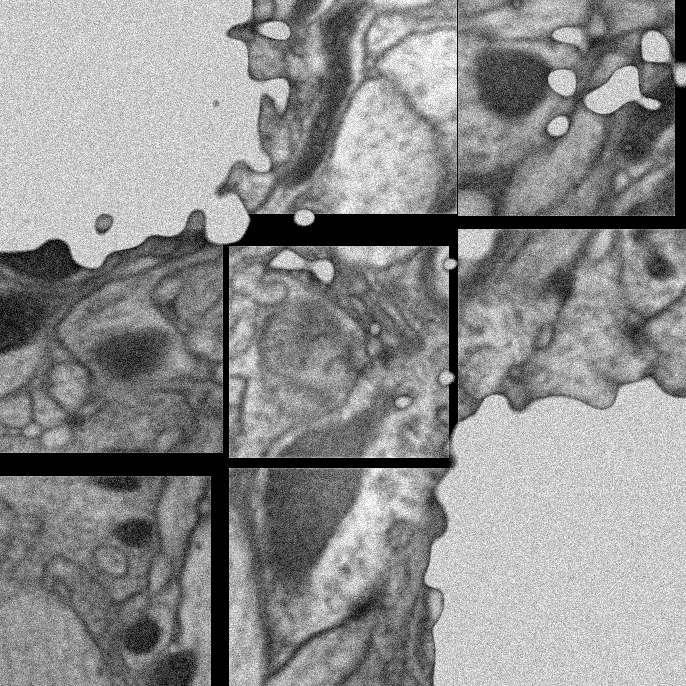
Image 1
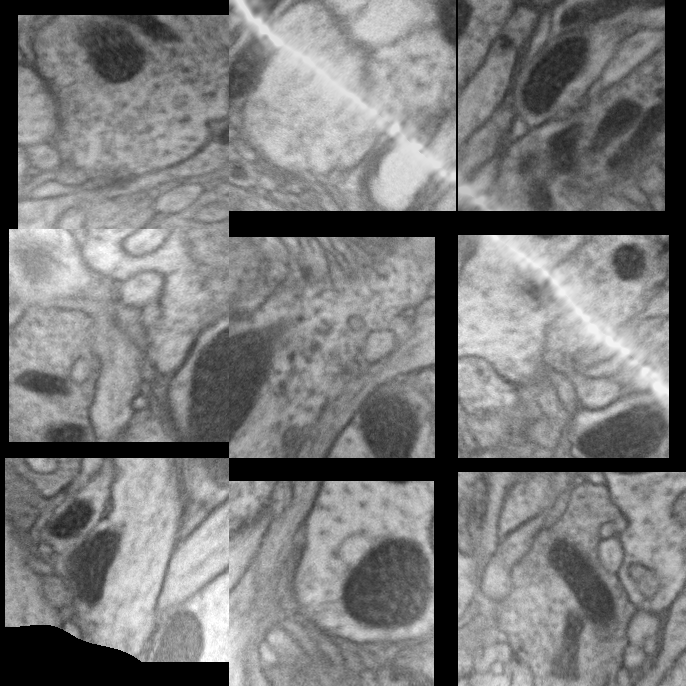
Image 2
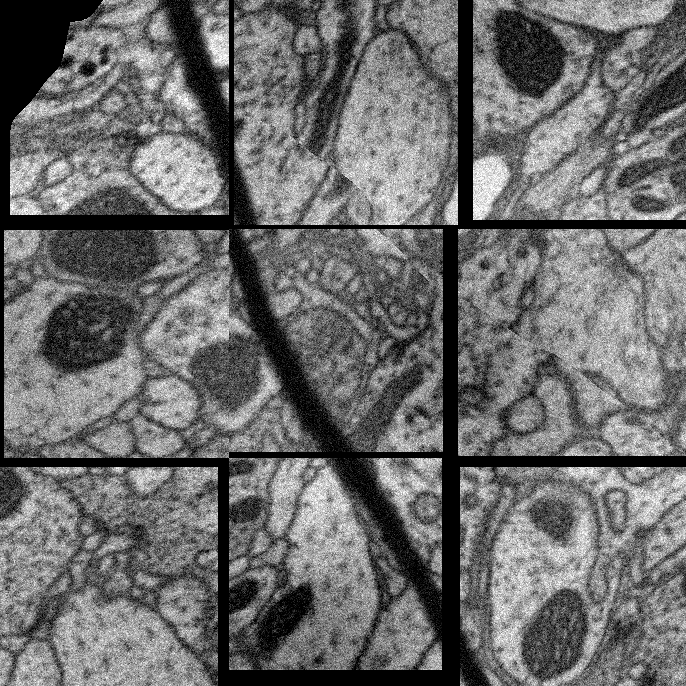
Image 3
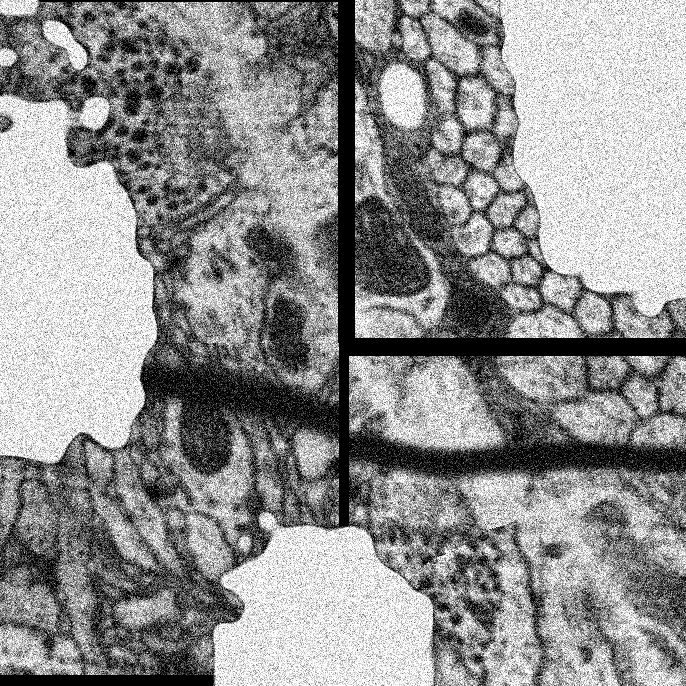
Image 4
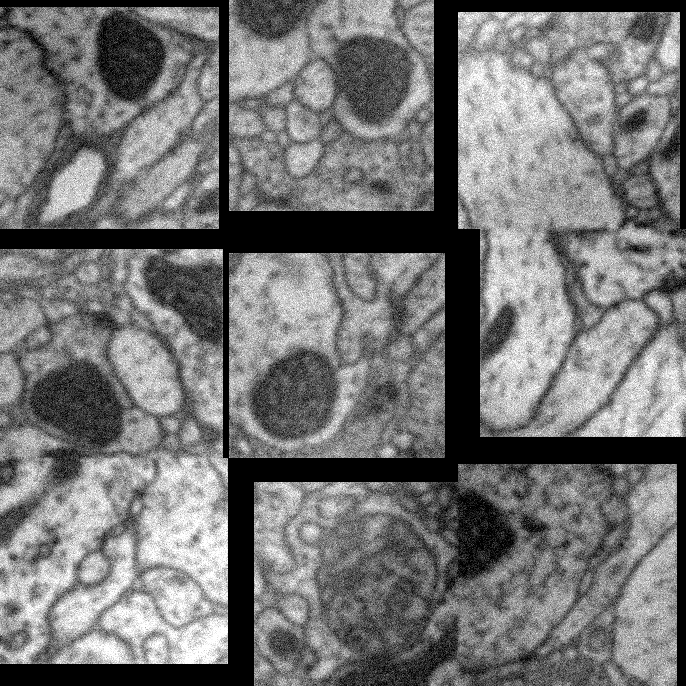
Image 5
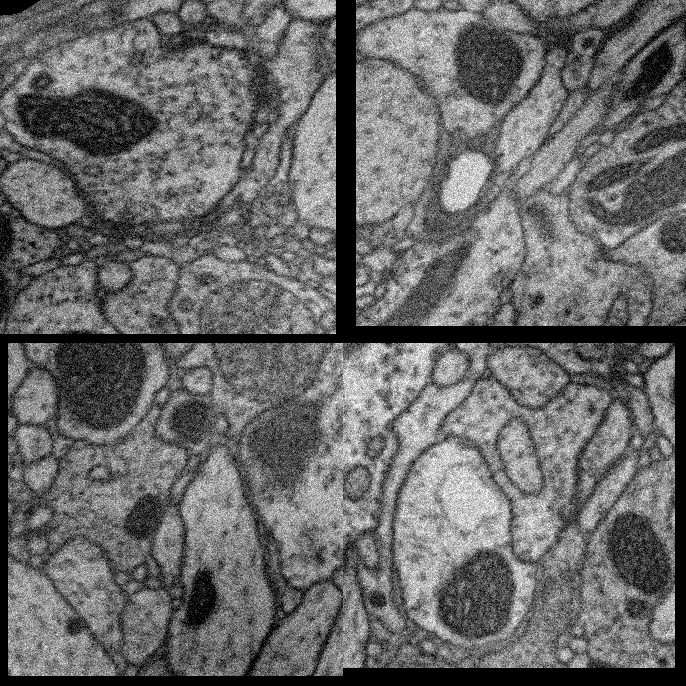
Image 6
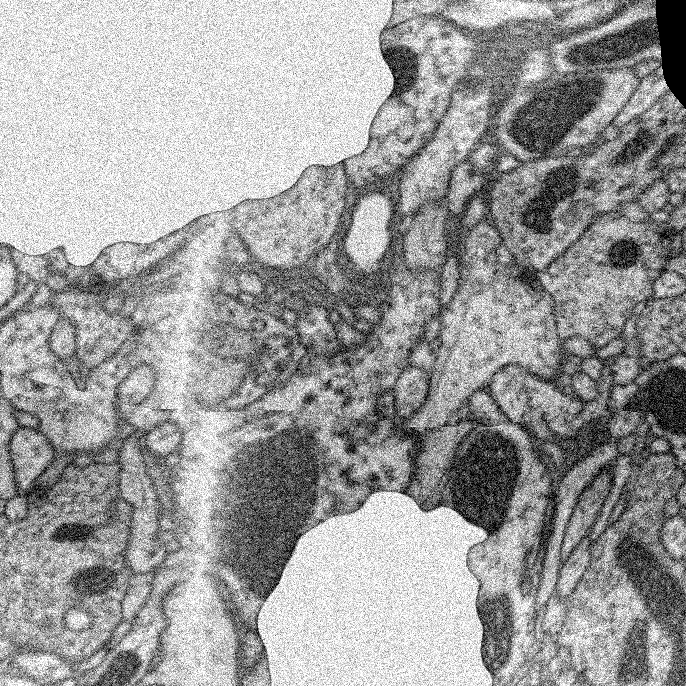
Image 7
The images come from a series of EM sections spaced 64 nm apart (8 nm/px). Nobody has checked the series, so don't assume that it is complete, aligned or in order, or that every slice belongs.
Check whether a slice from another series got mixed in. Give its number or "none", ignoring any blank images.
4

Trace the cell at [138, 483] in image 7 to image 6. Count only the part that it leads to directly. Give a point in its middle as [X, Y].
[169, 548]

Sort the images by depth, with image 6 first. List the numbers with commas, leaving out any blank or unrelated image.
6, 5, 3, 1, 2, 7

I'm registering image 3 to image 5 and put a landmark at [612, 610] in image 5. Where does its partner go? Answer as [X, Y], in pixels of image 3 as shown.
[336, 145]

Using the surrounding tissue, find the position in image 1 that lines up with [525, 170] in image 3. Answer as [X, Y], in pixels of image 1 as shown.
[515, 203]

